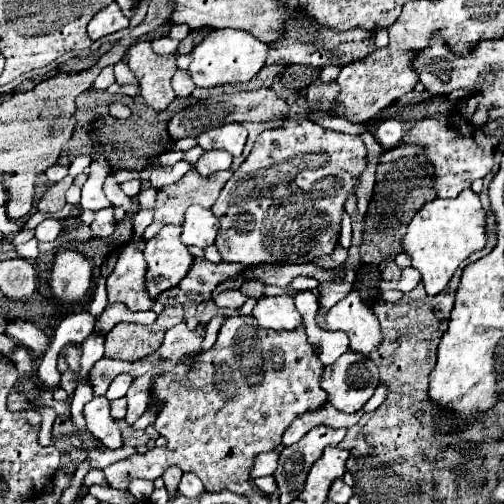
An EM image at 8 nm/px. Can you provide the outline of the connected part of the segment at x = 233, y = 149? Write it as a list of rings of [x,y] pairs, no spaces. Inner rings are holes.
[[[228,123],[228,125],[216,127],[198,135],[196,141],[202,149],[226,149],[234,157],[240,157],[246,145],[246,137],[248,137],[248,131],[242,125]]]

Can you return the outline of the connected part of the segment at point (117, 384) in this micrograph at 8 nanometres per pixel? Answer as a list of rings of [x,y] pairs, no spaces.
[[[126,375],[116,377],[116,379],[112,381],[112,385],[108,387],[106,397],[108,397],[108,399],[112,399],[112,397],[124,397],[126,391],[128,391],[128,387],[130,387],[130,381],[132,381],[132,377],[126,377]]]

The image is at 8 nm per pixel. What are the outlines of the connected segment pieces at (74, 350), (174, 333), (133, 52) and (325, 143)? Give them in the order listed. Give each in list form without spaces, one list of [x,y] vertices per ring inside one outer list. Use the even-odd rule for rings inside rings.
[[[66,345],[64,349],[62,349],[62,353],[66,355],[66,363],[70,365],[70,369],[74,371],[74,375],[76,375],[76,379],[80,379],[80,375],[78,375],[78,369],[80,369],[80,349],[78,349],[78,345]]]
[[[182,321],[178,325],[174,325],[162,343],[162,349],[158,349],[152,357],[168,357],[174,361],[182,361],[188,357],[194,357],[200,347],[202,347],[202,327],[204,323],[198,323],[196,329],[188,329],[188,325]]]
[[[136,41],[128,49],[126,63],[140,81],[140,95],[144,101],[156,111],[166,109],[168,103],[176,97],[170,87],[170,79],[178,69],[176,53],[156,55],[148,41]]]
[[[288,117],[280,127],[276,129],[266,129],[258,135],[252,153],[248,155],[248,159],[234,171],[234,177],[224,185],[224,189],[220,191],[218,201],[212,205],[212,213],[218,217],[220,221],[220,233],[216,237],[216,247],[222,255],[222,261],[232,261],[232,263],[242,263],[242,265],[256,265],[256,263],[282,263],[282,261],[290,261],[290,263],[306,263],[312,261],[318,255],[326,255],[332,253],[332,249],[336,247],[338,235],[340,235],[340,221],[342,221],[342,211],[344,211],[344,201],[348,193],[354,193],[354,173],[348,169],[348,159],[362,159],[362,169],[366,165],[366,147],[360,139],[360,135],[348,135],[348,133],[338,133],[332,129],[322,129],[320,125],[308,121],[306,117]]]

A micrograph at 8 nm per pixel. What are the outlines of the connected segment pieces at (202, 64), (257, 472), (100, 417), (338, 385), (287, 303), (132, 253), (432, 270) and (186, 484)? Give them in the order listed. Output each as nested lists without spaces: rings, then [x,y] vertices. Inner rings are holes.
[[[216,29],[210,35],[206,35],[200,45],[192,49],[192,63],[188,71],[192,77],[220,77],[220,85],[246,83],[264,67],[266,51],[266,43],[254,39],[254,35],[248,35],[246,31]]]
[[[268,451],[268,453],[260,453],[254,459],[254,467],[250,471],[250,481],[264,477],[264,475],[272,475],[276,469],[276,461],[278,461],[278,453],[276,451]]]
[[[94,397],[84,407],[84,419],[88,425],[88,431],[100,439],[108,449],[122,447],[120,427],[110,417],[110,403],[106,397]]]
[[[346,351],[336,363],[324,367],[320,385],[338,411],[354,413],[364,407],[378,387],[378,367],[362,353]]]
[[[290,295],[282,297],[262,297],[254,307],[252,315],[266,329],[284,329],[294,331],[302,325],[302,317],[294,307],[294,299]]]
[[[134,233],[122,247],[116,269],[108,277],[108,297],[128,305],[132,311],[148,311],[154,299],[144,293],[144,257],[136,245],[138,239],[140,235]]]
[[[464,189],[456,199],[434,199],[428,201],[412,221],[408,223],[408,231],[402,237],[400,245],[406,255],[412,259],[412,267],[420,271],[422,283],[428,295],[440,293],[458,265],[474,251],[480,251],[486,245],[486,211],[480,205],[478,195],[472,189]]]
[[[184,473],[184,475],[182,475],[180,485],[178,485],[178,491],[180,491],[182,495],[196,497],[202,489],[204,489],[204,485],[198,481],[198,477],[196,477],[194,473]]]

